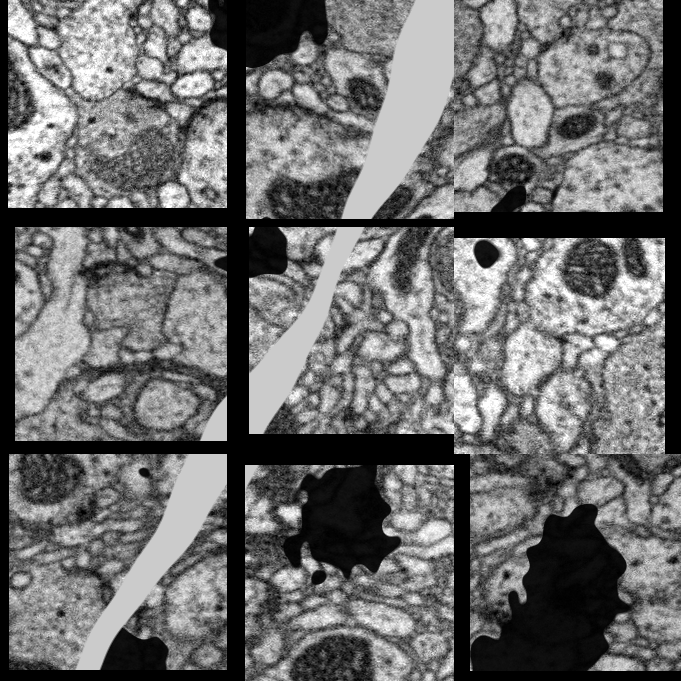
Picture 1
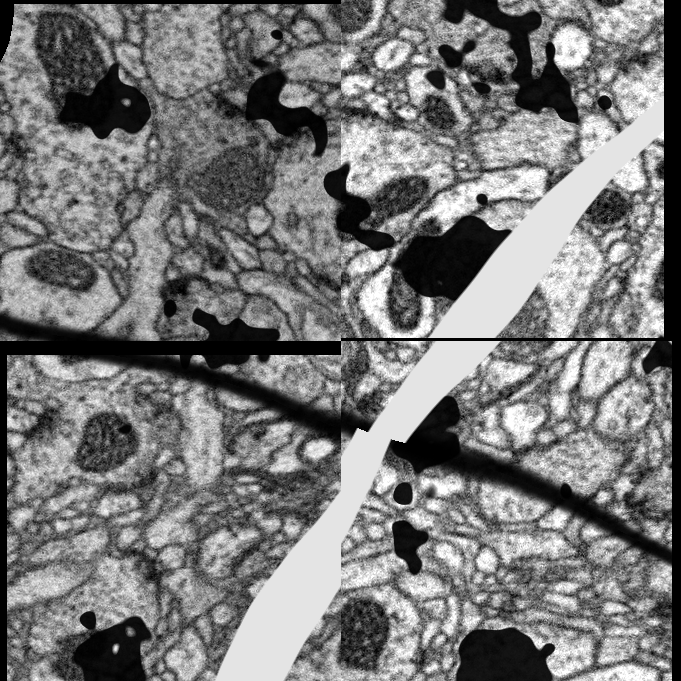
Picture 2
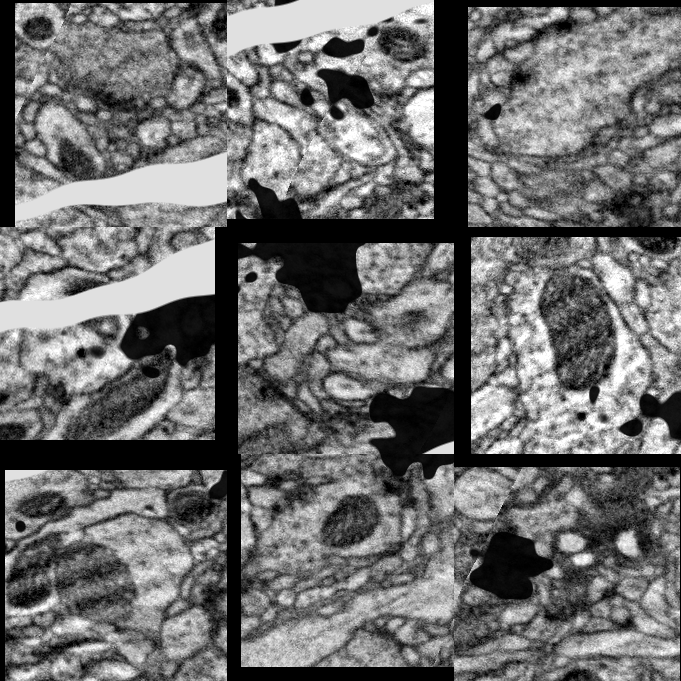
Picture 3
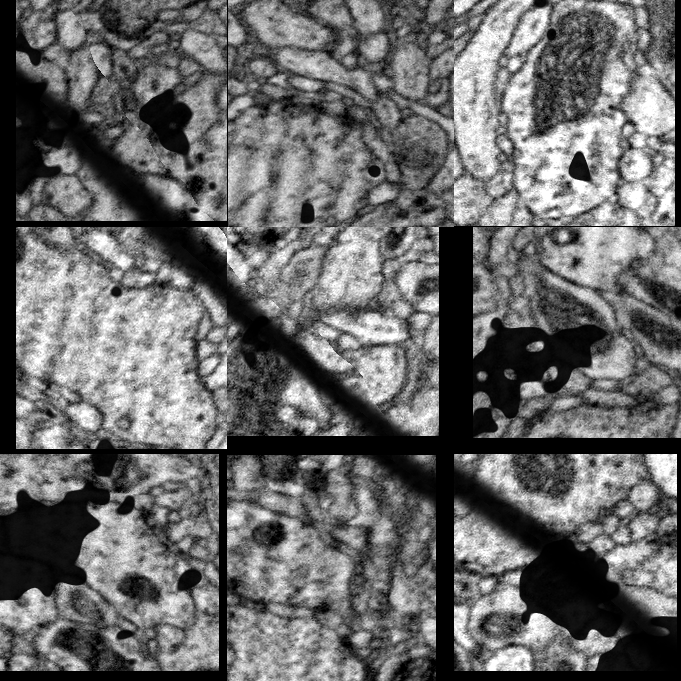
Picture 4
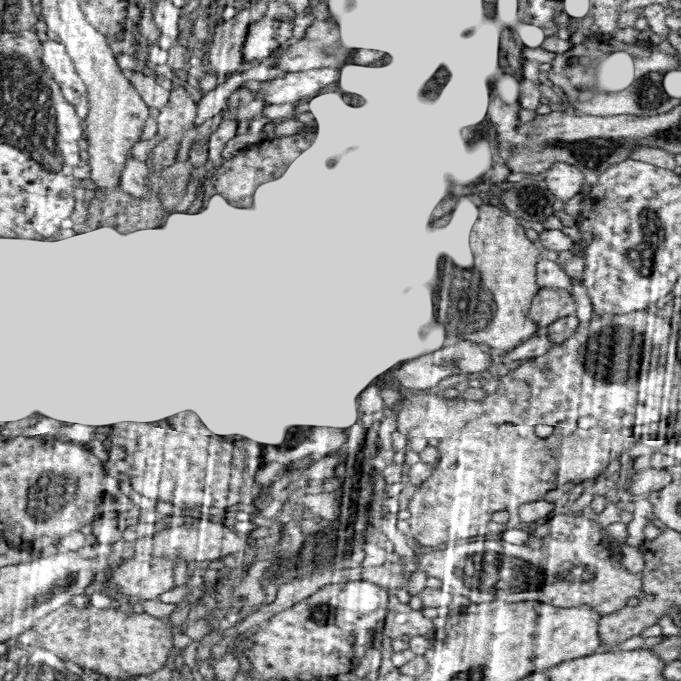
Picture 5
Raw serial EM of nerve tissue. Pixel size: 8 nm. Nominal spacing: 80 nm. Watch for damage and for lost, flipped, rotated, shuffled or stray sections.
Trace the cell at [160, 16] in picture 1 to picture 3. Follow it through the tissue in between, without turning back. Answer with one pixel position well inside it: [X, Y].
[294, 345]

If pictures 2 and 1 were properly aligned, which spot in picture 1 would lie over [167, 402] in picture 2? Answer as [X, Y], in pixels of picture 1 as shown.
[97, 429]

